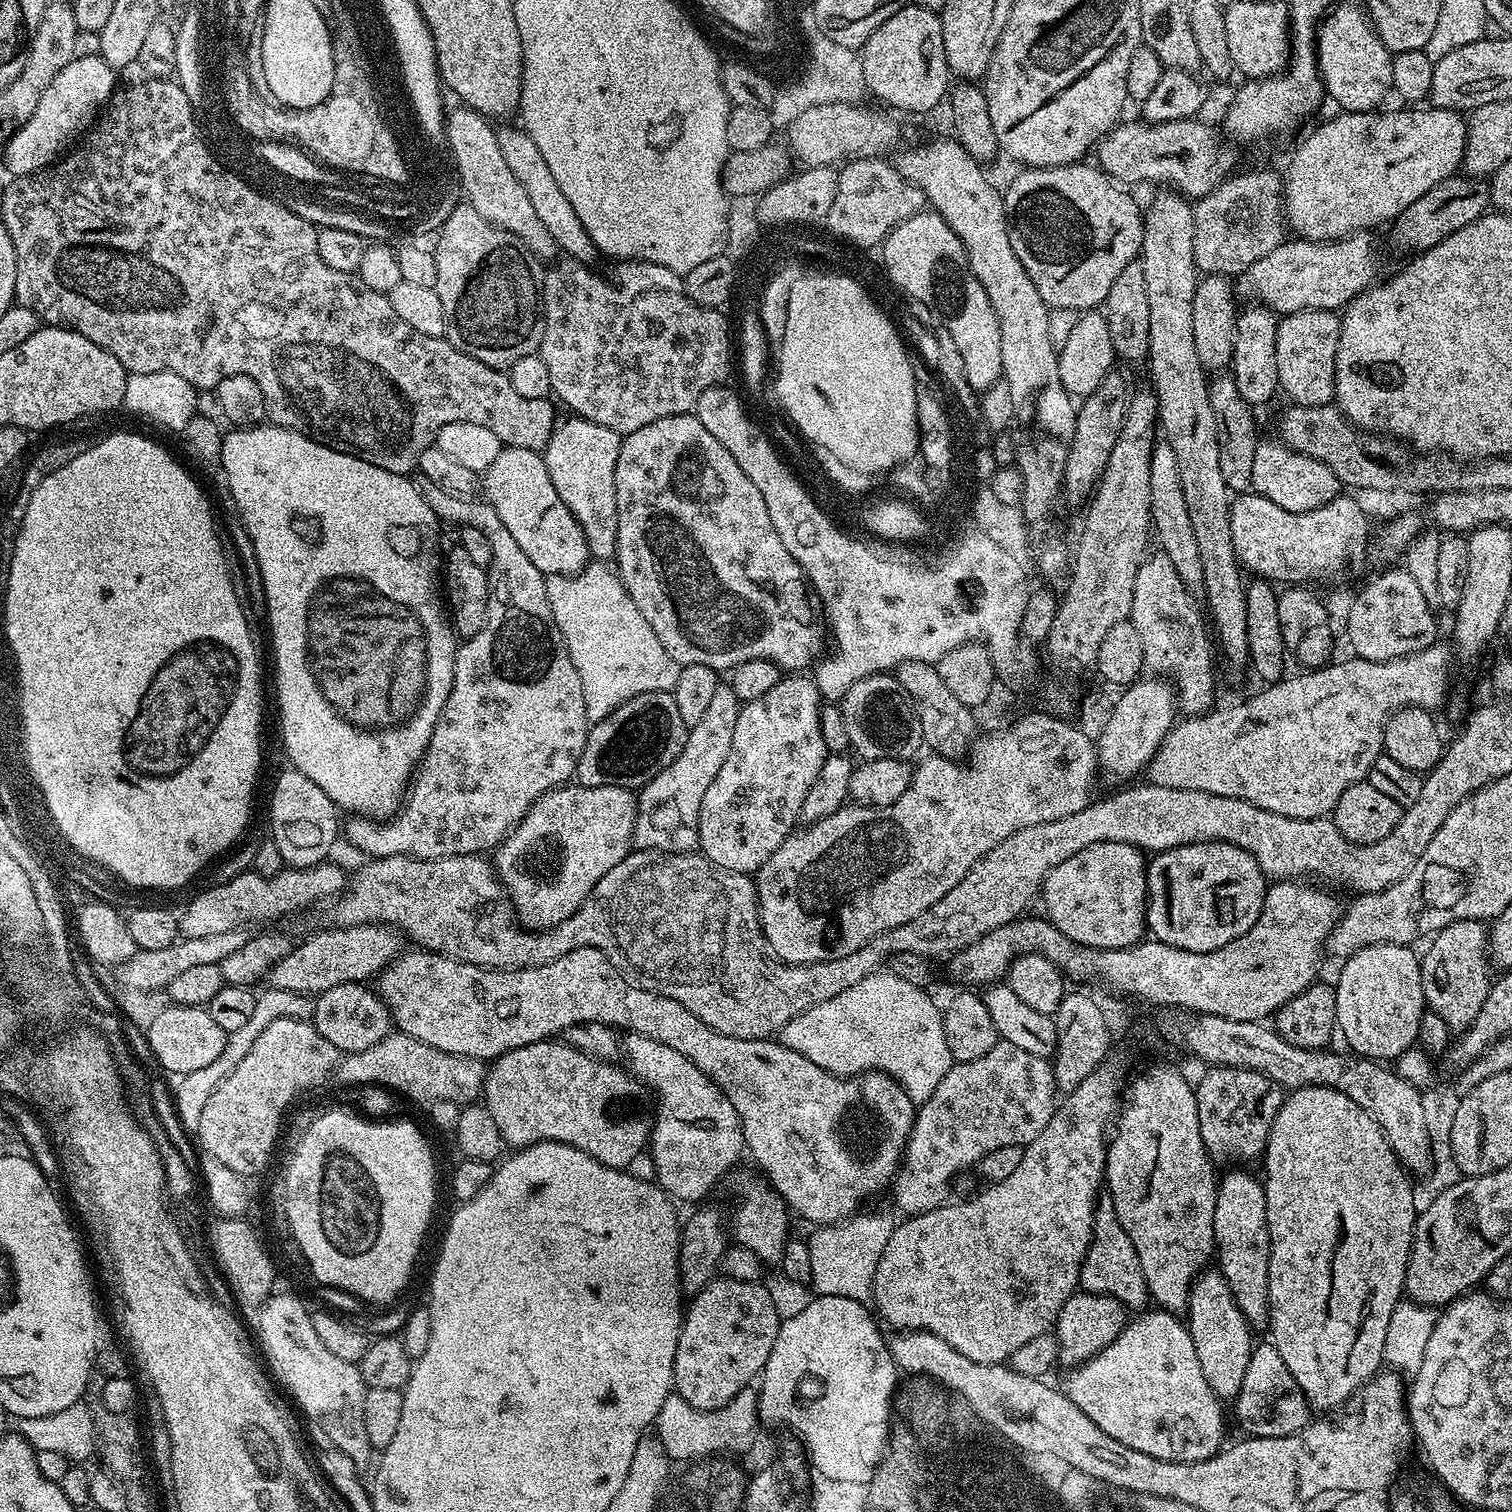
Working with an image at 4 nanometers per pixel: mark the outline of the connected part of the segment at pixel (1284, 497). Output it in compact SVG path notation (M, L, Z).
M1282 442L1276 444L1257 443L1254 450L1254 474L1251 491L1262 498L1270 498L1270 502L1282 506L1282 510L1305 512L1318 510L1318 506L1326 506L1336 496L1341 495L1342 485L1338 478L1322 462L1314 458L1306 458L1306 454L1298 454L1293 448L1287 448Z

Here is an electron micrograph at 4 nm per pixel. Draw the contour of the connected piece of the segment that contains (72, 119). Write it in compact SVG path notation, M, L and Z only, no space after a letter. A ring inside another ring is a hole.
M77 56L62 66L51 80L50 87L42 93L42 98L38 98L34 114L30 114L27 122L2 145L7 175L15 178L49 167L95 121L112 97L116 77L114 69L100 56Z

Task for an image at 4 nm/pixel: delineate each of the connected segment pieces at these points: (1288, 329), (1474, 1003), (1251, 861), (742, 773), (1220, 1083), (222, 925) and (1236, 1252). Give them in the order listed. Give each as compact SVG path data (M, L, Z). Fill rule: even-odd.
M1309 308L1306 312L1289 312L1278 323L1278 346L1274 358L1278 362L1279 391L1289 396L1292 404L1322 406L1333 403L1336 394L1336 355L1340 337L1340 316L1327 308Z
M1456 920L1431 937L1429 946L1422 952L1420 973L1425 1005L1446 1022L1453 1033L1459 1034L1471 1026L1486 1002L1494 983L1488 973L1490 952L1489 929L1478 920Z
M1202 840L1198 844L1183 844L1177 848L1168 848L1164 852L1157 852L1147 861L1148 865L1148 906L1146 909L1146 928L1155 939L1163 944L1178 946L1182 950L1191 952L1209 952L1226 946L1226 942L1234 942L1234 938L1242 938L1254 922L1258 922L1258 914L1264 905L1264 893L1266 891L1266 877L1264 871L1258 866L1258 862L1237 844L1227 844L1222 840Z
M808 674L785 675L778 682L778 686L773 686L767 694L762 694L762 698L749 700L741 707L738 714L738 726L734 726L734 742L730 742L730 754L726 754L726 762L722 762L722 770L718 770L718 778L714 778L714 782L710 782L705 796L702 797L702 810L698 814L698 834L700 835L698 848L711 864L716 864L718 867L726 869L727 872L754 874L767 862L770 854L774 854L774 850L778 850L778 846L782 846L785 838L792 835L800 818L802 801L806 799L806 793L809 792L810 786L814 786L814 782L818 778L818 770L822 770L825 756L829 755L820 729L822 697L815 679L811 675L804 675Z
M1212 1066L1207 1071L1208 1073L1200 1081L1195 1081L1194 1091L1198 1102L1198 1130L1202 1130L1202 1142L1206 1146L1209 1156L1217 1161L1236 1160L1232 1162L1252 1160L1255 1156L1256 1159L1263 1157L1272 1123L1278 1110L1284 1104L1285 1089L1281 1088L1279 1084L1273 1084L1268 1076L1263 1076L1252 1068Z
M333 862L315 864L309 868L285 867L283 872L273 876L259 876L254 870L240 872L233 880L228 880L225 884L216 884L213 888L208 888L205 892L200 892L178 916L178 932L183 938L203 938L209 934L222 934L225 930L238 930L248 928L252 924L264 926L267 920L280 920L283 916L288 916L291 912L300 912L303 908L312 908L315 904L320 904L323 900L331 901L339 897L346 887L346 872Z
M1236 1166L1233 1172L1228 1172L1219 1177L1216 1186L1216 1201L1214 1202L1214 1260L1217 1260L1218 1271L1226 1278L1226 1282L1230 1286L1230 1290L1236 1299L1236 1305L1253 1329L1263 1329L1268 1323L1268 1267L1270 1266L1270 1234L1268 1233L1268 1223L1266 1222L1266 1194L1264 1193L1263 1183L1259 1179L1256 1180L1248 1172L1243 1172L1243 1167Z

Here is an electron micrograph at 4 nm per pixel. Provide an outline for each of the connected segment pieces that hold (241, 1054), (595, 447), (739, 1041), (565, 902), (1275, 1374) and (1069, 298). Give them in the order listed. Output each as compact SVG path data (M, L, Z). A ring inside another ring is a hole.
M269 987L266 991L260 992L256 997L253 1015L241 1027L241 1029L229 1033L226 1046L222 1046L222 1054L218 1054L218 1058L214 1058L214 1062L210 1062L210 1066L202 1066L198 1070L190 1070L183 1073L179 1077L180 1080L176 1086L174 1084L174 1101L176 1112L180 1116L180 1121L185 1129L195 1129L196 1123L202 1118L202 1109L206 1106L206 1102L210 1102L210 1094L214 1094L217 1086L231 1074L234 1066L238 1066L238 1062L242 1062L242 1058L246 1058L250 1046L262 1034L266 1026L270 1022L274 1022L278 1018L294 1018L297 1022L309 1019L312 1015L314 1004L313 1001L302 995L301 993L292 991L282 991L280 988Z
M575 414L561 419L552 429L548 445L542 449L550 482L558 490L558 498L566 502L566 510L574 514L586 538L588 555L593 560L611 561L618 546L618 506L614 490L614 470L618 466L621 433Z
M576 948L570 954L559 956L554 962L546 962L542 966L506 968L503 970L479 968L473 964L467 964L461 960L452 960L448 956L439 956L438 953L427 950L412 951L416 952L401 951L400 955L390 961L374 980L375 991L380 993L381 1000L388 1007L393 1025L399 1031L406 1033L407 1036L418 1038L418 1042L426 1042L426 1046L434 1046L438 1050L450 1054L473 1056L485 1062L491 1062L510 1050L518 1050L518 1046L530 1046L539 1040L557 1037L570 1026L578 1026L586 1022L602 1022L614 1029L623 1030L625 1033L641 1032L646 1038L654 1038L663 1044L668 1043L670 1046L674 1046L674 1050L678 1050L678 1054L690 1058L690 1062L694 1062L694 1066L698 1066L698 1070L702 1070L702 1074L709 1076L722 1090L722 1094L726 1094L726 1098L730 1098L730 1106L734 1106L734 1110L738 1110L738 1118L742 1122L745 1149L750 1153L750 1156L752 1152L753 1158L756 1159L757 1165L755 1164L755 1167L763 1173L768 1183L772 1185L772 1189L784 1199L784 1203L788 1205L789 1209L795 1215L797 1212L798 1215L805 1216L812 1223L812 1226L835 1224L838 1220L848 1219L863 1205L860 1204L863 1200L871 1198L872 1192L880 1192L883 1188L885 1191L891 1185L892 1177L896 1175L896 1169L900 1167L904 1145L908 1142L912 1123L916 1120L916 1108L913 1100L906 1094L904 1087L894 1077L888 1076L885 1072L861 1072L855 1078L835 1076L826 1070L822 1070L822 1066L814 1066L814 1062L810 1062L810 1058L798 1054L798 1050L790 1050L786 1045L777 1042L775 1039L743 1040L742 1038L730 1038L726 1034L715 1032L710 1026L706 1026L706 1022L702 1022L702 1018L690 1014L690 1010L686 1010L686 1006L674 1002L674 998L666 998L656 992L647 992L633 984L611 964L606 958L606 954L602 954L602 950L597 948Z
M569 782L551 788L546 795L535 800L528 813L494 849L496 877L512 901L520 927L529 930L553 928L558 922L566 922L566 918L573 916L582 902L586 902L594 886L598 886L607 872L633 851L635 821L636 796L633 789L613 784L582 786L579 782Z
M1271 1342L1257 1343L1253 1347L1250 1366L1246 1366L1246 1378L1242 1378L1242 1386L1236 1395L1234 1407L1236 1416L1248 1436L1289 1436L1303 1430L1314 1416L1313 1409L1302 1394L1294 1374L1286 1370L1282 1354L1278 1354L1278 1350Z
M1088 162L1057 168L1025 167L1009 182L1008 189L1003 189L1010 246L1049 309L1099 309L1114 286L1114 278L1140 256L1144 217L1128 192Z

